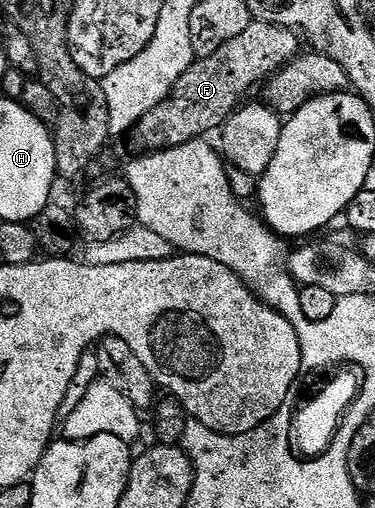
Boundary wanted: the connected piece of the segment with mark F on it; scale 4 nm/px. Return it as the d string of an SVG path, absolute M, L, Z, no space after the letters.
M254 20L240 36L234 36L231 40L227 40L227 44L223 44L223 48L211 52L211 56L194 60L187 68L187 72L183 72L183 76L179 76L179 80L173 85L172 92L159 105L151 108L144 116L137 119L135 135L137 134L137 142L142 146L142 151L167 150L170 146L182 146L188 142L204 139L209 136L205 134L211 133L212 130L213 133L220 131L225 121L246 101L245 93L252 86L260 87L278 70L282 70L287 63L297 57L299 53L297 38L298 35L285 26Z

